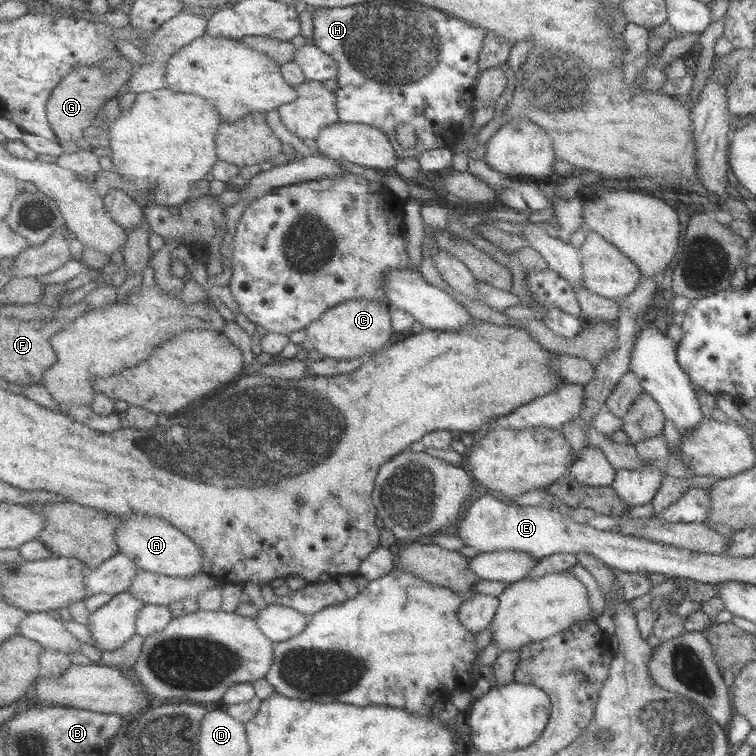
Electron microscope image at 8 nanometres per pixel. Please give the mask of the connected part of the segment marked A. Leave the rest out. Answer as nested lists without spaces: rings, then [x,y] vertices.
[[[139,513],[121,520],[125,524],[116,532],[119,552],[129,555],[141,569],[174,577],[195,576],[204,572],[204,552],[200,545],[167,520],[148,514],[139,516]]]

